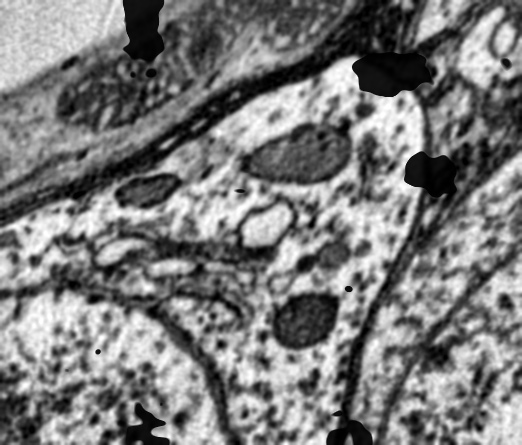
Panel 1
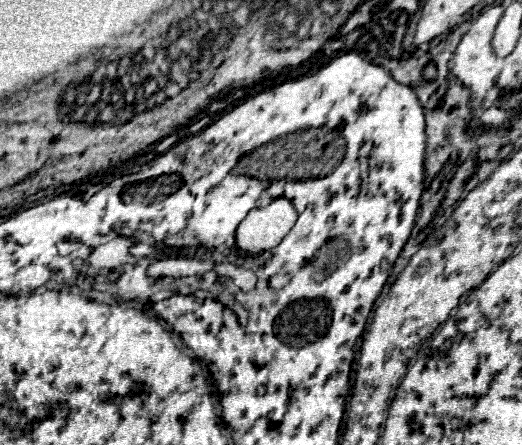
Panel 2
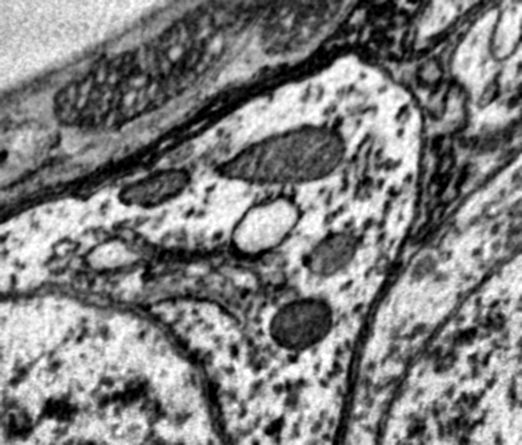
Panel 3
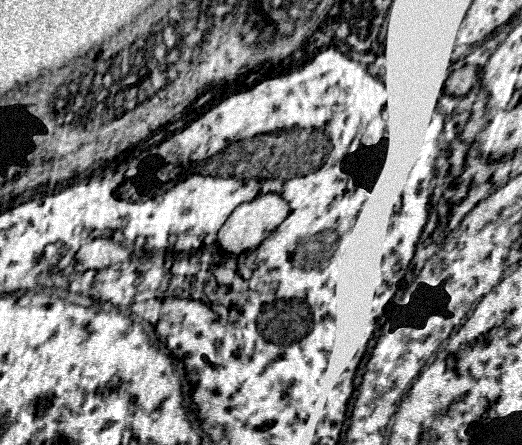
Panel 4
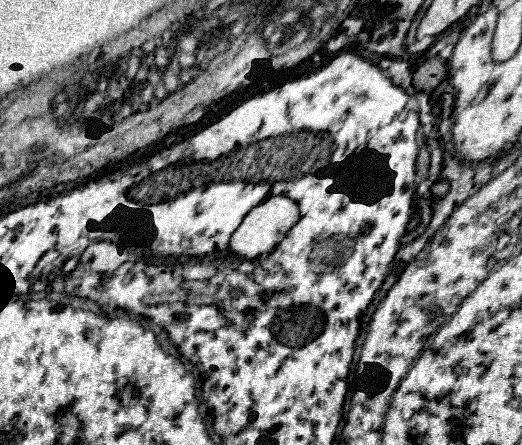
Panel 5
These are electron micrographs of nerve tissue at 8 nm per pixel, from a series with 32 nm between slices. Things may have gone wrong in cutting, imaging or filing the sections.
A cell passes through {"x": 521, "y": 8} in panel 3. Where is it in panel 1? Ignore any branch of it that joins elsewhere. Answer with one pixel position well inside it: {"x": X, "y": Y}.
{"x": 506, "y": 35}

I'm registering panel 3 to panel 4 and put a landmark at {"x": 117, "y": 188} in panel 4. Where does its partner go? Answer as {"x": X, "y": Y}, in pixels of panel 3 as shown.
{"x": 127, "y": 190}

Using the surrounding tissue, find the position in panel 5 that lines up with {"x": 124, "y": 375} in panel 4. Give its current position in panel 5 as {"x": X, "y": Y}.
{"x": 143, "y": 379}

